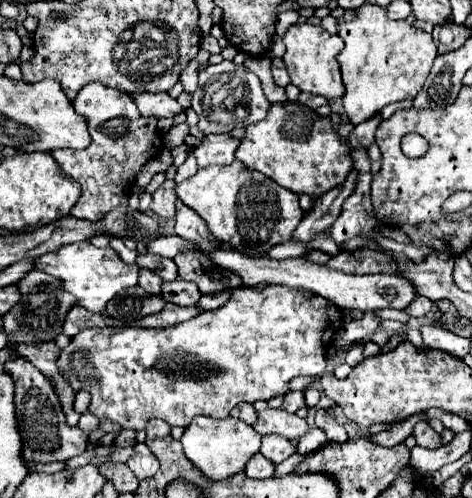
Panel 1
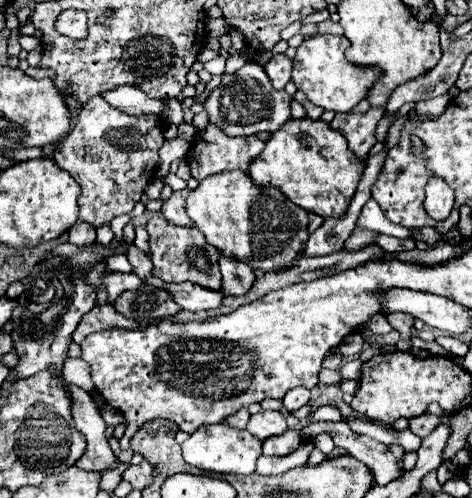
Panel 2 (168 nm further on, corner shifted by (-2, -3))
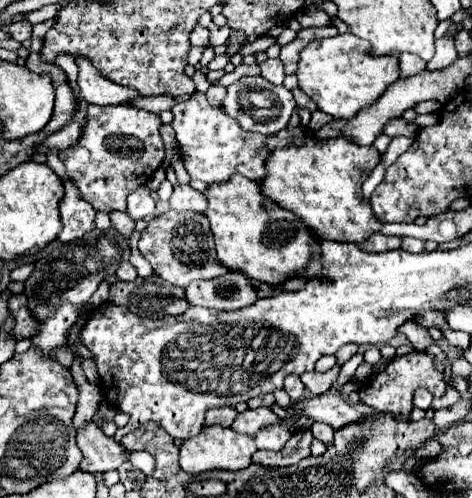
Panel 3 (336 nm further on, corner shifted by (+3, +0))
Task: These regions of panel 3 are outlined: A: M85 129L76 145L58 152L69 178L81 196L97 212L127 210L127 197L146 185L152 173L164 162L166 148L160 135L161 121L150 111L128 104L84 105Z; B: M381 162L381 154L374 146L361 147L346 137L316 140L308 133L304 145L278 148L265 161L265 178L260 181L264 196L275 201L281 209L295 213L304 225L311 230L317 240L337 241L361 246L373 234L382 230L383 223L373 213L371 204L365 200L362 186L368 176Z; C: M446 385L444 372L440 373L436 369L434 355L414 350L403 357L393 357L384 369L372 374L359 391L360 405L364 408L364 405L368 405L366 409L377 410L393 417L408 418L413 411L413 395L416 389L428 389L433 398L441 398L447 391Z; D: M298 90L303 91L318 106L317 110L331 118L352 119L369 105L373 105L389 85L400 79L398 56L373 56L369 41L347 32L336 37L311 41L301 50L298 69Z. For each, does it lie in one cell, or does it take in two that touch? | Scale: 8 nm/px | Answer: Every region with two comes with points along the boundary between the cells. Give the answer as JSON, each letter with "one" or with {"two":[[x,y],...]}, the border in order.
{"A":"one","B":"one","C":"one","D":"one"}

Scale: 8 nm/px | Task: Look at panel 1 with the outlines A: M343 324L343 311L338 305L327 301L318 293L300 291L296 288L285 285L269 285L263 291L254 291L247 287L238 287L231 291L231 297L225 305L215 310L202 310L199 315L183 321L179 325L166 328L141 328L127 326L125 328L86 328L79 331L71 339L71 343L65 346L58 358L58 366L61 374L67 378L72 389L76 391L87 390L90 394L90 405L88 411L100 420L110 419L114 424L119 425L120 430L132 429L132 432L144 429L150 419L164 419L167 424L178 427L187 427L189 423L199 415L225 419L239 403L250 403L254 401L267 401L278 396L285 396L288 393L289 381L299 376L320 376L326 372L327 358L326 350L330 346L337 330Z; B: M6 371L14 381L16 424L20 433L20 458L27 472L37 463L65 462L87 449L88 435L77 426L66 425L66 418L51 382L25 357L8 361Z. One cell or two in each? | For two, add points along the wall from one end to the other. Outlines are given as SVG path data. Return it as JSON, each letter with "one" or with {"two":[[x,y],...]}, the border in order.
{"A":"one","B":"one"}

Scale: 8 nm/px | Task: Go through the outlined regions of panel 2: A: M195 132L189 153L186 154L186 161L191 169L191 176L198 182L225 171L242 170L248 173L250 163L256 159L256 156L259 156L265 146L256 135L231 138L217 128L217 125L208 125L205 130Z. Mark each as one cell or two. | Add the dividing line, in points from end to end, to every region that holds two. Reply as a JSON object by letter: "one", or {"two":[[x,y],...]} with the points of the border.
{"A":"one"}

